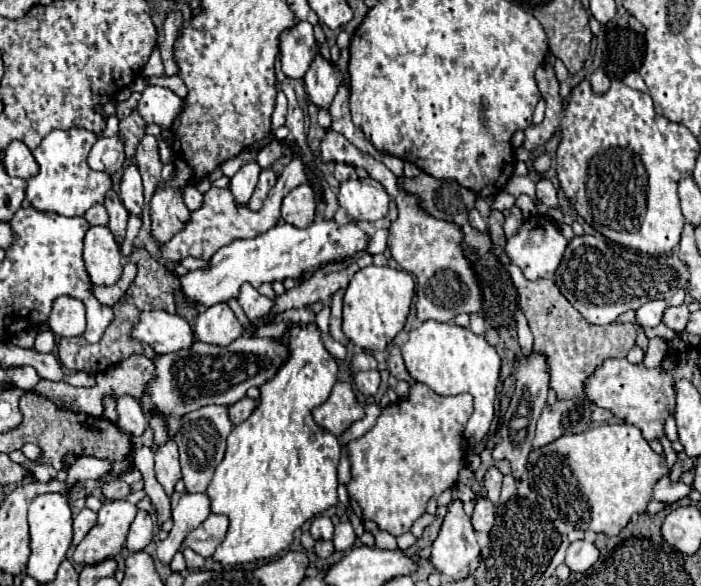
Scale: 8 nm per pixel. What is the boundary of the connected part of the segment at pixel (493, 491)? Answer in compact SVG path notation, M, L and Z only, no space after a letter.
M496 466L488 468L484 474L484 488L486 488L488 498L494 504L498 504L498 498L500 498L500 486L502 486L502 472Z

